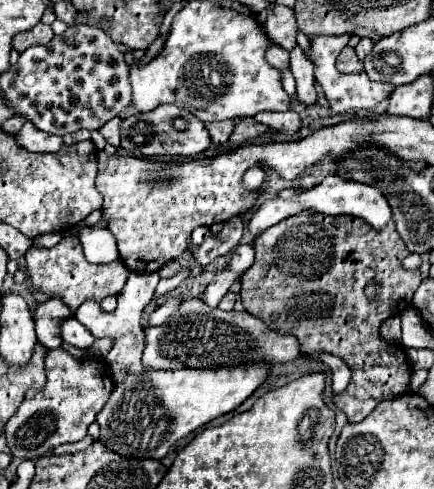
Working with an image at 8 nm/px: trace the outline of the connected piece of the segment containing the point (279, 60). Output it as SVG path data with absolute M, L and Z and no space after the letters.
M271 44L271 46L267 48L267 62L269 62L271 66L275 66L277 70L283 70L283 68L289 66L289 52L283 50L283 48L277 46L277 44Z

